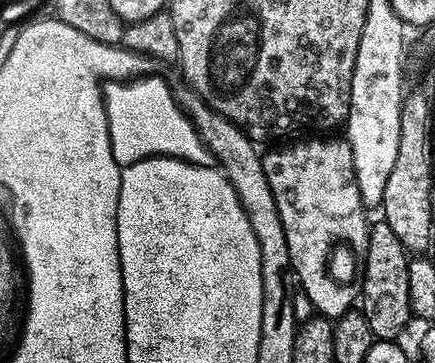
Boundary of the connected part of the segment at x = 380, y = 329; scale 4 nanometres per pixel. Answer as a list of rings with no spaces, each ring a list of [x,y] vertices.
[[[376,220],[372,226],[372,231],[368,234],[368,247],[362,250],[362,278],[364,274],[364,294],[362,290],[362,313],[364,319],[370,324],[370,332],[376,340],[396,340],[400,333],[408,326],[408,321],[413,321],[414,315],[410,308],[410,272],[408,271],[409,251],[404,249],[402,240],[394,236],[394,231],[390,229],[390,224],[382,220]]]

